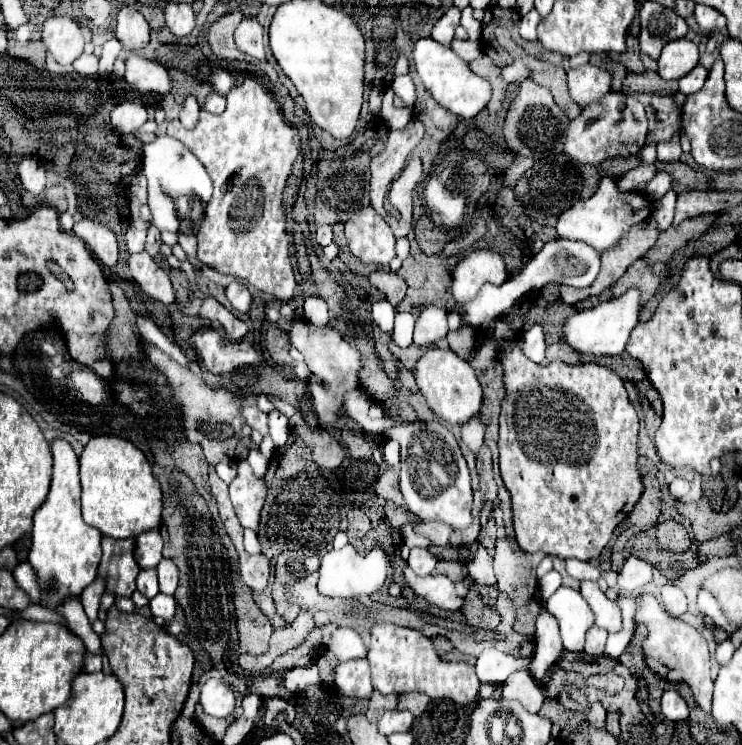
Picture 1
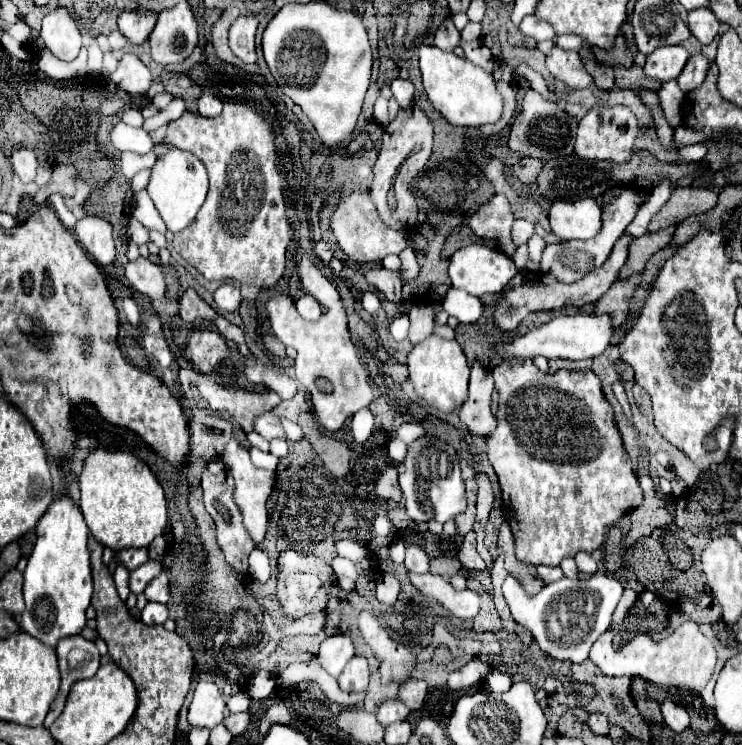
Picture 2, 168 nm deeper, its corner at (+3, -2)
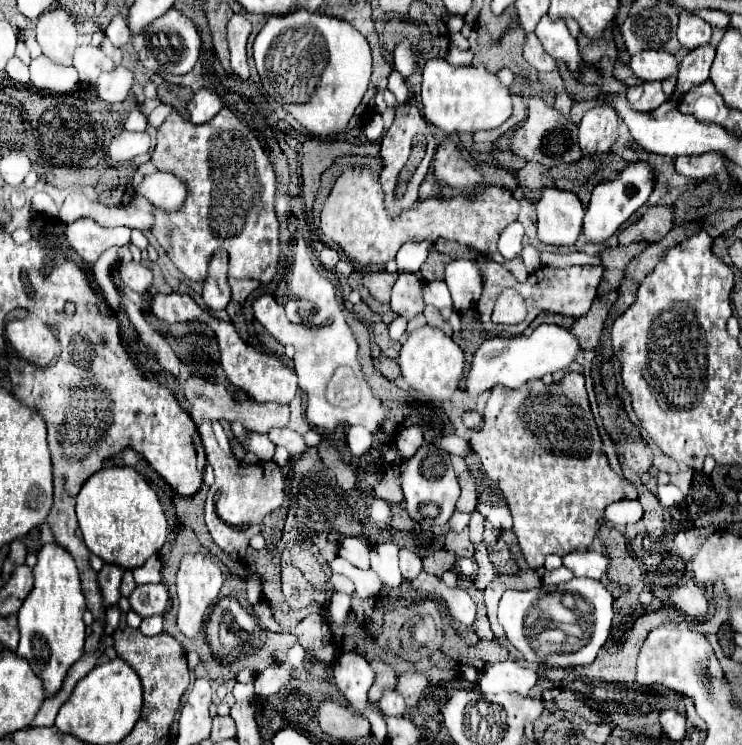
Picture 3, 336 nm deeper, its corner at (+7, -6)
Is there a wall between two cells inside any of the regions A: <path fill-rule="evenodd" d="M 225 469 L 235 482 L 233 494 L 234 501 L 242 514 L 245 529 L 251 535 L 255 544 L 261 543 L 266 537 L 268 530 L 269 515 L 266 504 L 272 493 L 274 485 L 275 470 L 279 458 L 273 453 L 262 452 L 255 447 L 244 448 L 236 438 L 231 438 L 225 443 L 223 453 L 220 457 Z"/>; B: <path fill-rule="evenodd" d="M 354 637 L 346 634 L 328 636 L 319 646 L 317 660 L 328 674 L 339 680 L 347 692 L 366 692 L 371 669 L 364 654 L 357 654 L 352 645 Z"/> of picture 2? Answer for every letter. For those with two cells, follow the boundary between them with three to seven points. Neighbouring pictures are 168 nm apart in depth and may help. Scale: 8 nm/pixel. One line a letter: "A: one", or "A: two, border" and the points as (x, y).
A: two, border (249, 448), (250, 458), (257, 466), (274, 472)
B: two, border (357, 654), (345, 664), (338, 678)

